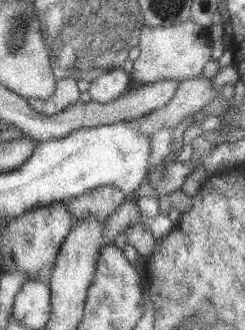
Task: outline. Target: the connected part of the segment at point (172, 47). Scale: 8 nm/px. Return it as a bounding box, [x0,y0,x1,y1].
[132,19,212,85]

